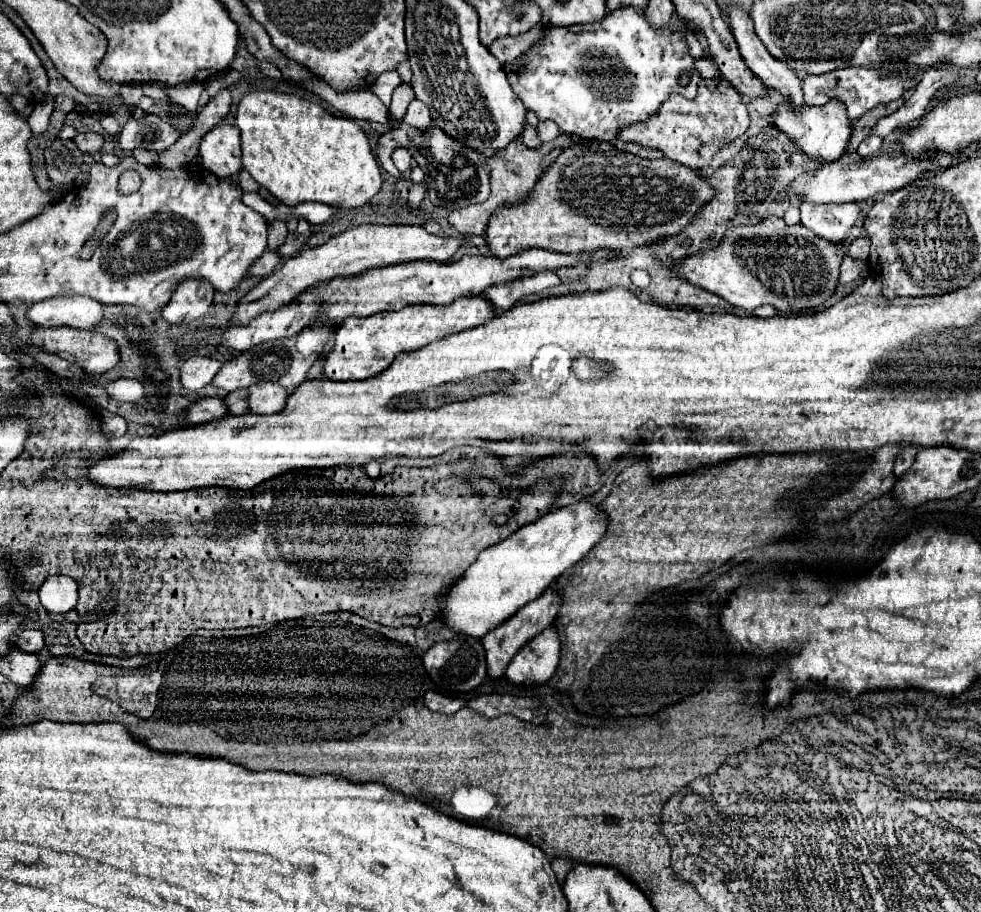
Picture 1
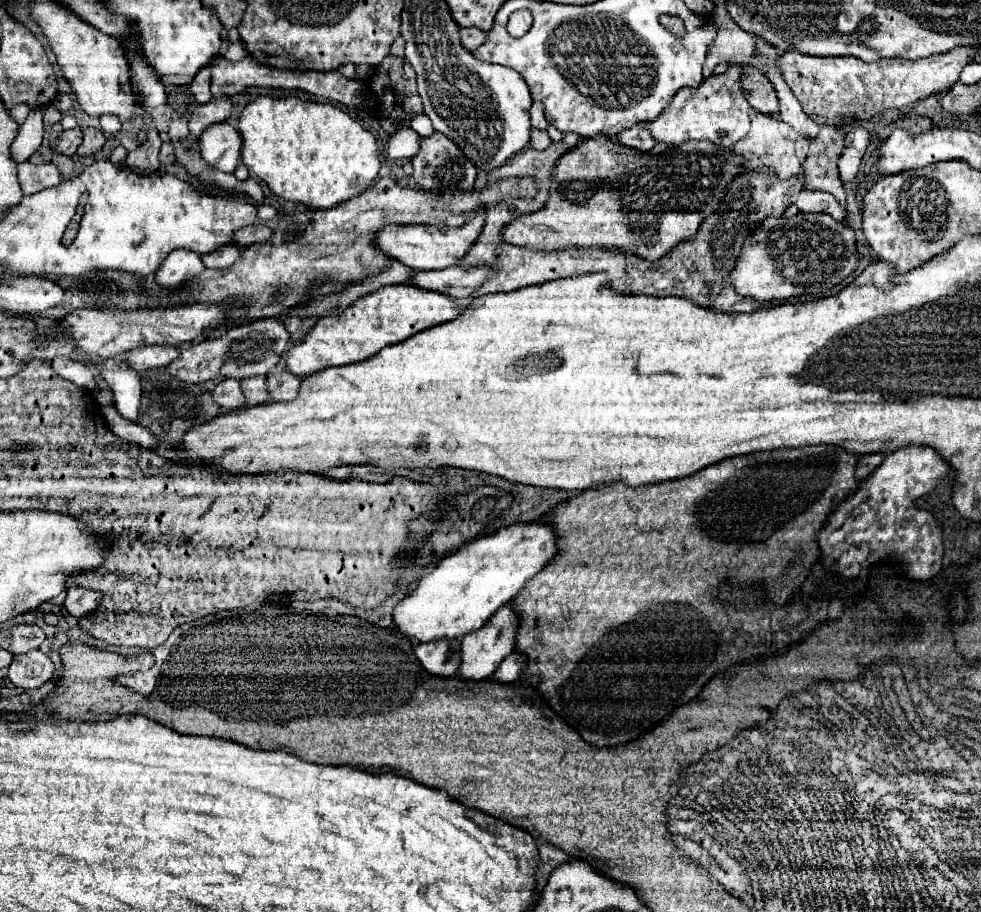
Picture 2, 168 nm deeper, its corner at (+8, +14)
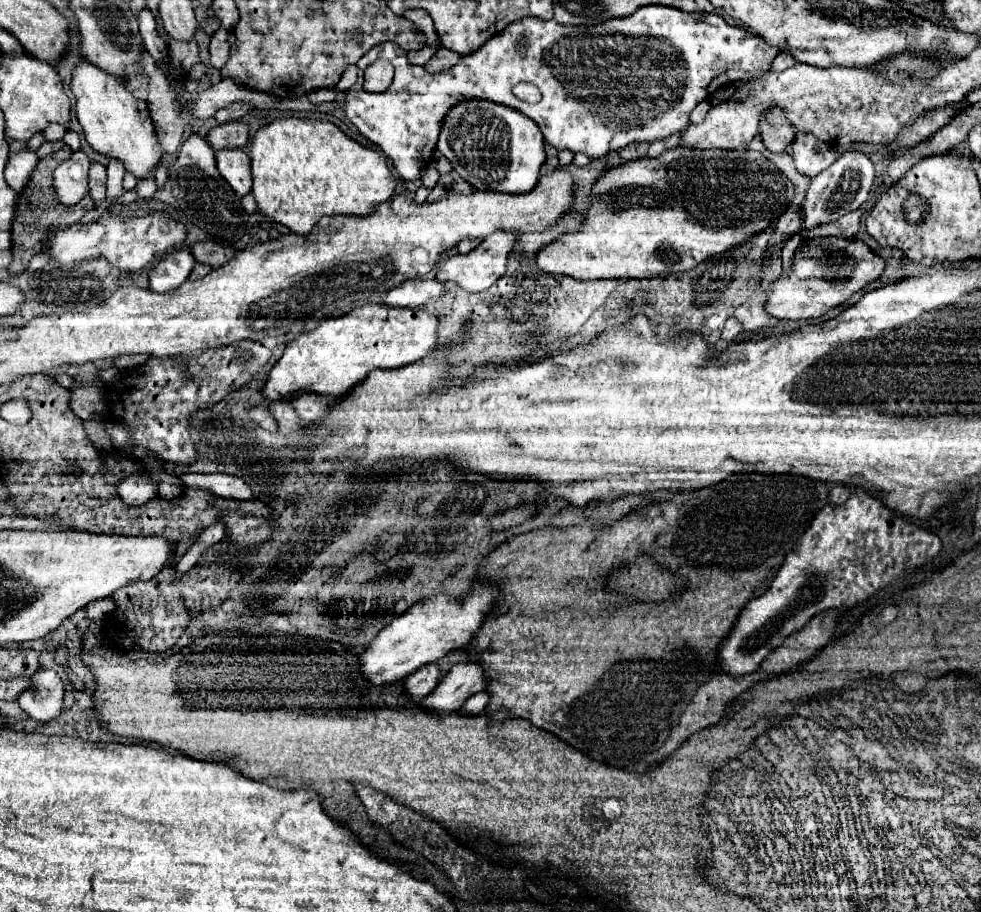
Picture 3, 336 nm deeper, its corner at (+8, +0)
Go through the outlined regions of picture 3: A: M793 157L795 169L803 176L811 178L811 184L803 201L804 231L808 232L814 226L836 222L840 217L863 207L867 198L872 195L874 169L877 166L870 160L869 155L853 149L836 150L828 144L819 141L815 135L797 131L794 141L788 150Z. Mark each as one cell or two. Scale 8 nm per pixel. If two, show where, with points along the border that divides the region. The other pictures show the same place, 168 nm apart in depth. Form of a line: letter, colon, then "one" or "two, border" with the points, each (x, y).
A: two, border (840, 151), (829, 166), (811, 178)

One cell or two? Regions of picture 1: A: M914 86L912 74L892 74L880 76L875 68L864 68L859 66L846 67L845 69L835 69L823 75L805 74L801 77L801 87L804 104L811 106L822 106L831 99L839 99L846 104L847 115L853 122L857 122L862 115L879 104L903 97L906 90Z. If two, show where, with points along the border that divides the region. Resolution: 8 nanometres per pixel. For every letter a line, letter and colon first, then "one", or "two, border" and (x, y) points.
A: one

